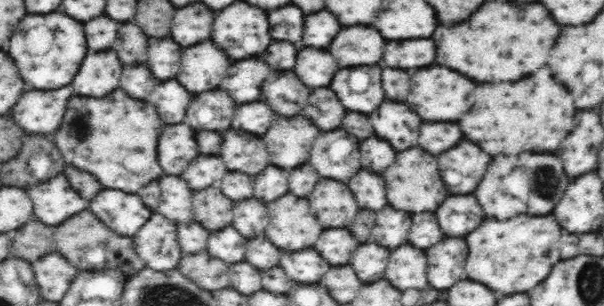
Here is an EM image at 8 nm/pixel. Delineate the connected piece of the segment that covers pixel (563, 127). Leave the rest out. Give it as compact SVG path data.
M551 49L547 65L537 69L535 75L525 73L525 77L511 83L509 81L479 83L471 79L476 85L475 103L471 111L463 113L459 125L467 139L481 145L483 152L492 157L489 165L497 157L503 157L503 177L507 175L509 169L513 169L509 157L523 159L521 161L523 165L531 165L531 155L554 155L555 149L561 147L565 135L573 129L573 115L577 111L573 107L573 97L563 87L563 81L559 77L553 77L553 73L549 71L551 68L549 61L551 61Z

